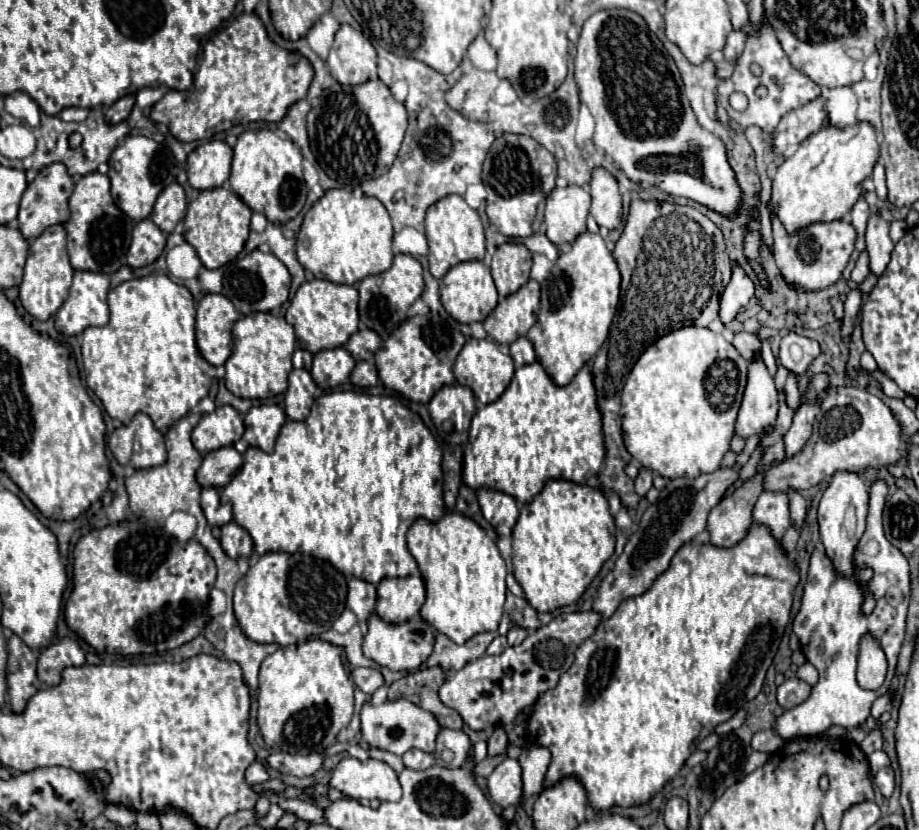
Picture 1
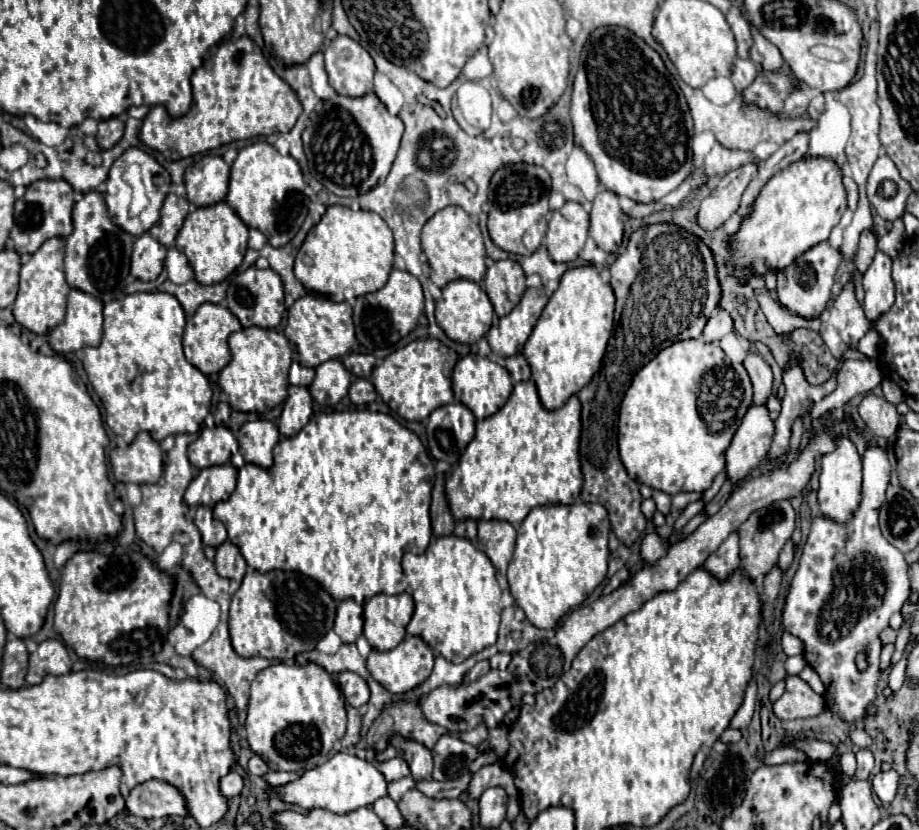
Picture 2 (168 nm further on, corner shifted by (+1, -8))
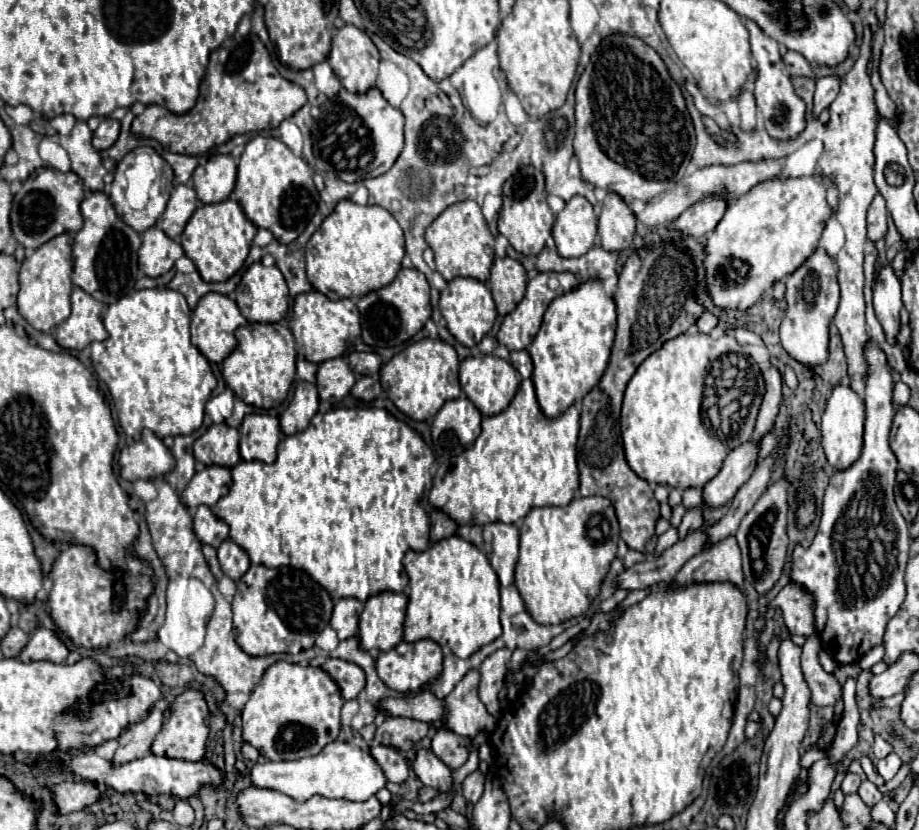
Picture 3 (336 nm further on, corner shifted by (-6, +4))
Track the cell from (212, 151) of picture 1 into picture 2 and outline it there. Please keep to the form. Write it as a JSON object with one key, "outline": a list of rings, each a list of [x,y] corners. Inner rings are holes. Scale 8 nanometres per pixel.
{"outline":[[[204,155],[192,167],[186,169],[184,185],[188,191],[188,201],[204,207],[222,201],[228,191],[230,165],[216,155]]]}

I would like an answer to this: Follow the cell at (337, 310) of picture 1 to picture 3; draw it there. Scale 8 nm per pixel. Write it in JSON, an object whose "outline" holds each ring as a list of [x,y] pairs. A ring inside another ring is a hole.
{"outline":[[[319,291],[303,293],[293,303],[293,319],[291,319],[291,331],[297,341],[299,353],[311,361],[311,363],[323,363],[331,357],[341,357],[347,351],[353,349],[355,339],[361,335],[359,325],[359,311],[355,307],[355,301],[341,299],[331,301]]]}

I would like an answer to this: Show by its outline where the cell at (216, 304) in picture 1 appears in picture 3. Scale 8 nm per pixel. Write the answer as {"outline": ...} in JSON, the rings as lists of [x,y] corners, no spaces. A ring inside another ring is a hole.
{"outline":[[[207,293],[199,305],[195,307],[191,315],[191,343],[211,361],[211,363],[221,363],[237,345],[235,339],[235,329],[245,325],[247,319],[241,315],[239,307],[235,301],[231,301],[227,295],[221,293]]]}

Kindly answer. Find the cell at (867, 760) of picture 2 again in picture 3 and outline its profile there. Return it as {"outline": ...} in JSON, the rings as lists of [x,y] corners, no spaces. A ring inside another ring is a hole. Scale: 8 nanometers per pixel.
{"outline":[[[847,773],[845,779],[843,779],[843,783],[841,783],[841,789],[843,789],[843,793],[847,795],[847,793],[855,793],[855,791],[859,789],[859,785],[861,785],[859,777],[853,775],[853,773]]]}

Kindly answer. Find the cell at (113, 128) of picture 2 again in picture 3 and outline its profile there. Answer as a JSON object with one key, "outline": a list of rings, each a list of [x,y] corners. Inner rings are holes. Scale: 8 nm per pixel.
{"outline":[[[103,119],[99,129],[93,133],[93,147],[95,151],[105,151],[109,149],[119,137],[119,121],[117,119]]]}

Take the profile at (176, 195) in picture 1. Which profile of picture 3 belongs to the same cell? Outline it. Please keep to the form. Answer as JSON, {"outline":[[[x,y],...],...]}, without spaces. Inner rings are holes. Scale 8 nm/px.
{"outline":[[[175,185],[163,219],[159,219],[157,227],[163,229],[171,239],[179,239],[183,227],[187,225],[189,217],[197,209],[197,195],[189,185]]]}

